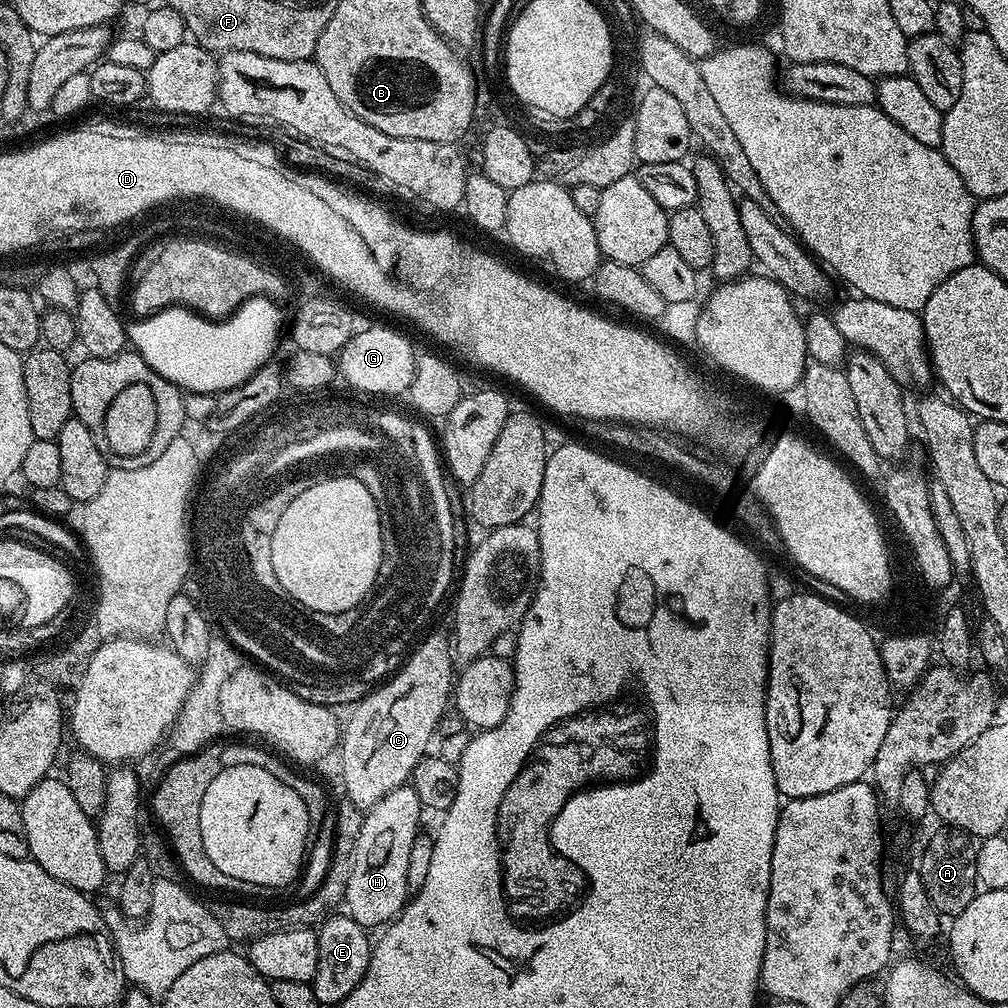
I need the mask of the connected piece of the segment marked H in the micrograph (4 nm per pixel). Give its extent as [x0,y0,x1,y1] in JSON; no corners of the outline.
[342,786,422,930]

